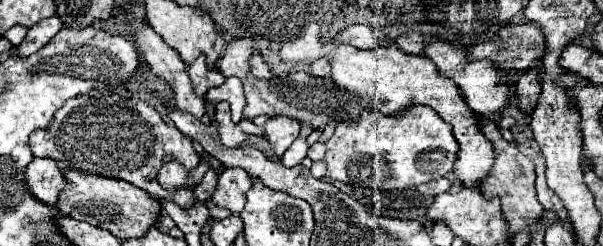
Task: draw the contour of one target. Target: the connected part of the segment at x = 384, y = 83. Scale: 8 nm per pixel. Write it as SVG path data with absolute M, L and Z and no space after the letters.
M311 23L299 39L285 43L279 49L279 57L283 61L305 65L311 65L313 61L325 57L331 65L331 81L337 87L357 95L365 105L373 105L383 115L395 115L397 111L403 111L405 107L415 103L433 107L441 115L441 119L453 127L453 135L461 147L457 167L453 169L455 177L461 179L465 187L473 187L491 171L493 147L489 139L485 139L485 135L479 131L477 115L469 111L469 105L461 99L461 93L457 91L457 85L451 79L445 79L441 73L437 73L429 57L403 53L395 45L361 51L347 43L337 43L335 39L325 41L319 31L319 23Z

